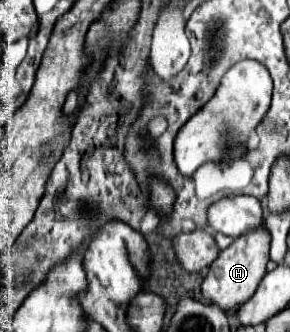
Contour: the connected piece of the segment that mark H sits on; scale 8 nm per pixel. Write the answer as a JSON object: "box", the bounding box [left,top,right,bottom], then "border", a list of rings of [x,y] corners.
{"box":[201,222,271,312],"border":[[[265,222],[247,232],[245,236],[239,236],[233,240],[233,244],[225,250],[219,252],[219,258],[211,264],[207,278],[201,284],[201,292],[203,296],[217,304],[219,308],[223,308],[225,312],[231,308],[237,308],[239,304],[243,304],[243,300],[249,300],[251,294],[255,292],[255,288],[259,286],[261,278],[265,276],[265,266],[269,262],[269,242],[271,242],[271,234],[265,228]]]}

